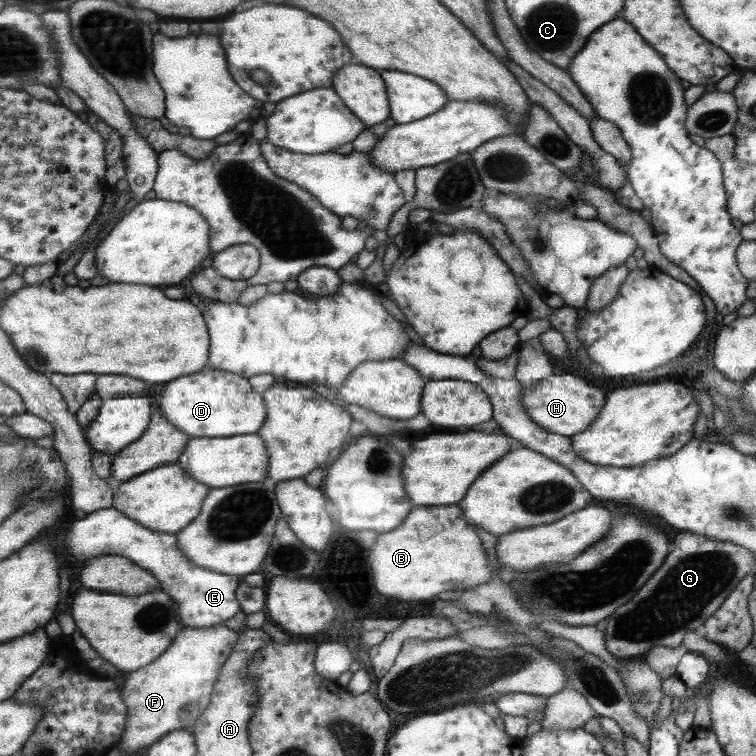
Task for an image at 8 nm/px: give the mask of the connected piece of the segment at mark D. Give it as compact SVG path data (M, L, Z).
M208 368L200 374L168 382L160 396L160 410L172 418L172 424L194 438L240 437L258 434L267 424L266 400L252 389L247 378L224 370Z

